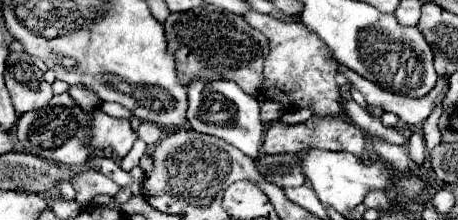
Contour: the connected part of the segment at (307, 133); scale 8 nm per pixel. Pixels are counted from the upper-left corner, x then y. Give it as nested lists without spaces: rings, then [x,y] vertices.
[[[315,117],[305,123],[295,123],[287,125],[283,121],[273,121],[269,123],[263,139],[263,153],[297,153],[301,149],[329,149],[329,151],[349,151],[355,157],[363,159],[365,155],[365,135],[359,127],[355,127],[349,121],[343,119],[333,119],[333,117]]]

